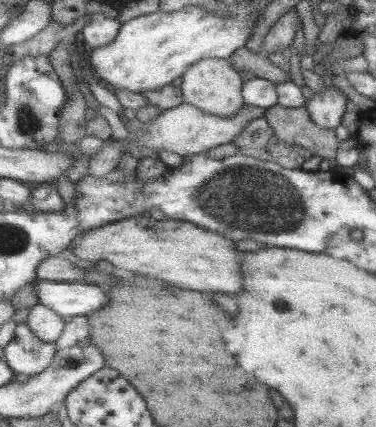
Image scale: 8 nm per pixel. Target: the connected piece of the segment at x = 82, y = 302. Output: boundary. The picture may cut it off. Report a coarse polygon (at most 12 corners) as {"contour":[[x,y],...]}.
{"contour":[[39,280],[39,303],[63,317],[109,300],[99,283]]}

